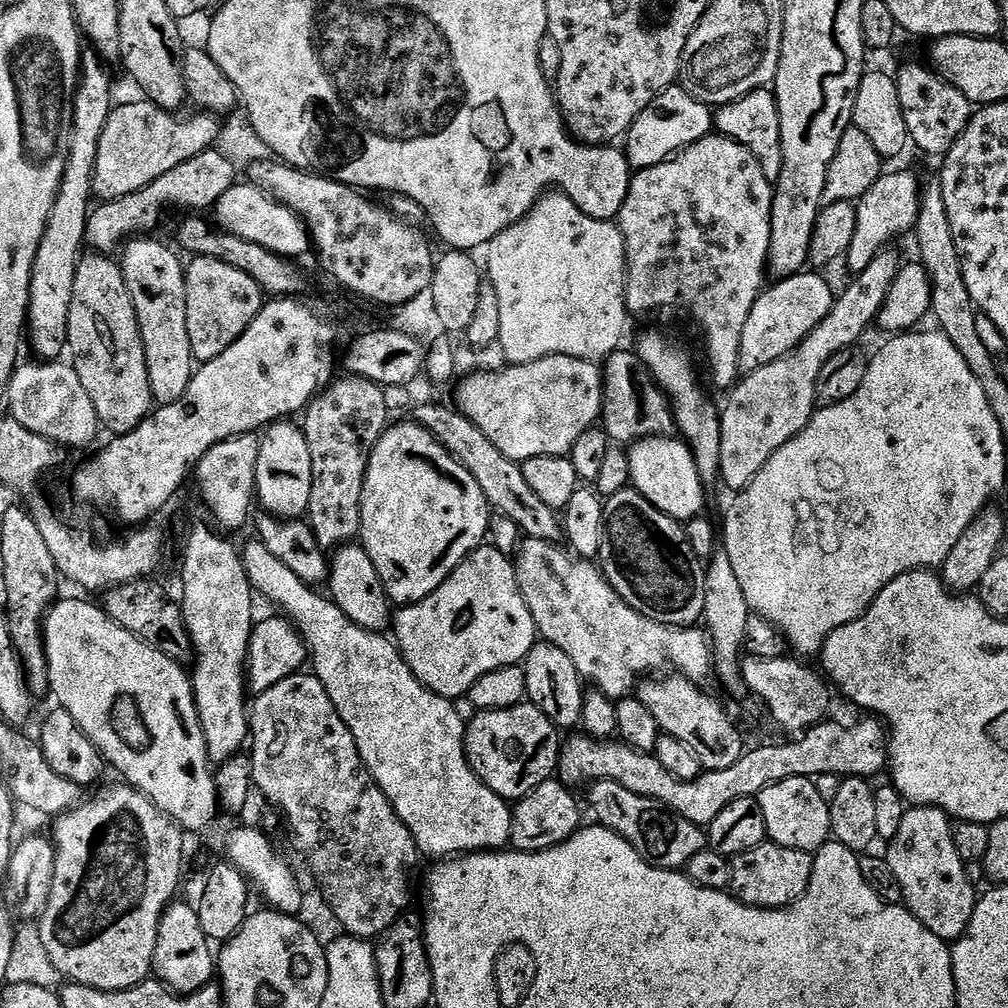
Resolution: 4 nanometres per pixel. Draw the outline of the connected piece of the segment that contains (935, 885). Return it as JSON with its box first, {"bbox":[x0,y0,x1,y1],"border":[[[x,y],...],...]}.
{"bbox":[887,807,977,942],"border":[[[909,807],[902,818],[902,826],[898,826],[898,834],[887,845],[888,868],[892,871],[895,887],[902,897],[903,907],[913,912],[938,938],[945,942],[955,942],[968,928],[972,912],[976,909],[977,893],[972,893],[972,884],[968,881],[966,861],[960,857],[954,846],[952,837],[953,821],[940,808]]]}

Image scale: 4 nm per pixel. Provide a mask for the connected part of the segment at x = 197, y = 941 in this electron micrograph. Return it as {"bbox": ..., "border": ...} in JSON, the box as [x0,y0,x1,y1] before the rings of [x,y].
{"bbox":[152,902,218,994],"border":[[[173,902],[165,908],[158,926],[158,942],[154,950],[152,967],[155,979],[177,994],[196,992],[213,983],[214,973],[218,968],[218,960],[214,955],[213,945],[208,935],[202,930],[202,922],[198,918],[193,905]]]}

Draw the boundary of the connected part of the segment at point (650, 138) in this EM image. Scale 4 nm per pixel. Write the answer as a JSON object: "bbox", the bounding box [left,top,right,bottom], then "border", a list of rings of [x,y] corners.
{"bbox":[626,86,714,170],"border":[[[673,86],[655,96],[645,108],[640,111],[638,118],[628,127],[626,141],[626,159],[629,169],[639,170],[649,168],[667,160],[681,152],[686,146],[698,142],[703,136],[713,131],[714,124],[710,119],[710,108],[689,96],[683,88]]]}

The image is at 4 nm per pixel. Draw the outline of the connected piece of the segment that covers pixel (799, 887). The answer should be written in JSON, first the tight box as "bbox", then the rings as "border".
{"bbox":[731,842,813,908],"border":[[[771,842],[759,844],[757,848],[751,848],[749,852],[743,852],[731,861],[731,895],[752,908],[784,908],[799,900],[808,889],[813,859],[811,852],[794,850]]]}

